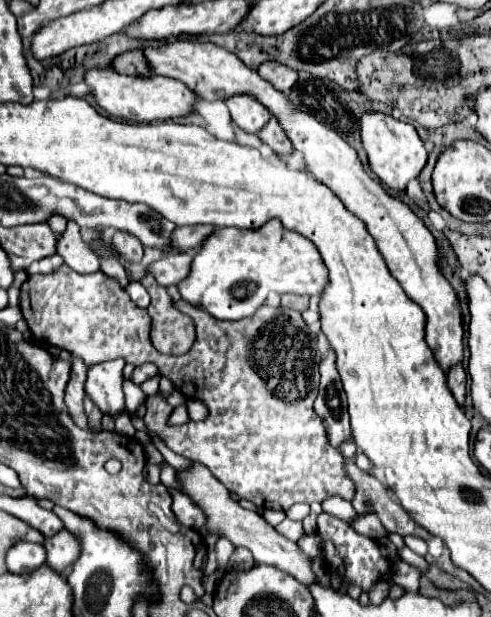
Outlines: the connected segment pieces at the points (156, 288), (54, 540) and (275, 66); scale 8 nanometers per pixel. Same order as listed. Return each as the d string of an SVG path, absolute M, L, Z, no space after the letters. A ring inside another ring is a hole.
M147 271L139 281L151 295L151 305L147 307L153 319L153 345L159 347L161 353L181 355L195 341L195 327L189 315L183 315L175 309L173 299L167 289L155 283L155 277Z
M63 529L57 535L45 539L43 547L47 551L47 561L45 563L55 573L67 575L69 569L71 569L71 565L75 563L77 555L79 555L79 541L75 539L75 535L69 533L67 529Z
M267 61L261 63L257 73L267 79L275 89L285 91L291 89L297 83L297 71L291 71L289 67L283 67L283 63L275 63L275 61Z

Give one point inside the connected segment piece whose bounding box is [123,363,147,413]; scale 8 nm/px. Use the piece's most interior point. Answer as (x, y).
(134, 396)

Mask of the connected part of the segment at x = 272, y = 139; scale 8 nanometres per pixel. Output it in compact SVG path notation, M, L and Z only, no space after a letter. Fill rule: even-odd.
M271 115L271 119L267 121L267 125L259 131L259 139L263 143L267 143L271 149L275 149L277 153L291 153L291 141L287 139L287 135L283 135L283 129L279 127L279 123L275 123L275 117Z

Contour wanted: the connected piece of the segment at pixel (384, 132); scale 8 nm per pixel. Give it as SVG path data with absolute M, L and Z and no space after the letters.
M369 111L361 117L359 133L361 133L361 145L369 159L369 167L381 179L381 183L385 183L391 189L405 189L405 185L411 179L419 177L421 169L427 163L427 151L413 125L379 111Z

